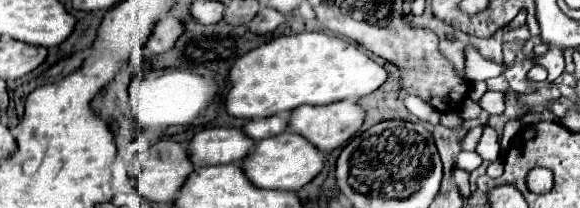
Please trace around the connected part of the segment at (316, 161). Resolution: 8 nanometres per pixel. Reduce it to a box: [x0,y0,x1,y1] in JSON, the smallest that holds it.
[243,132,325,190]

